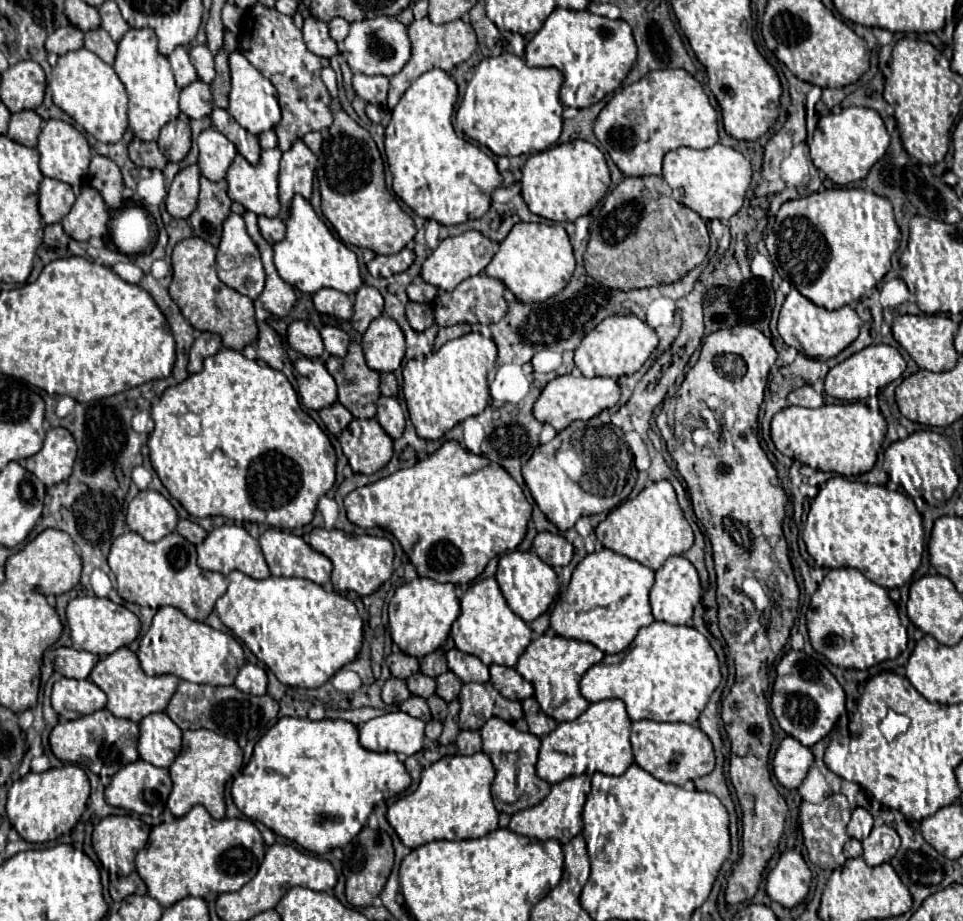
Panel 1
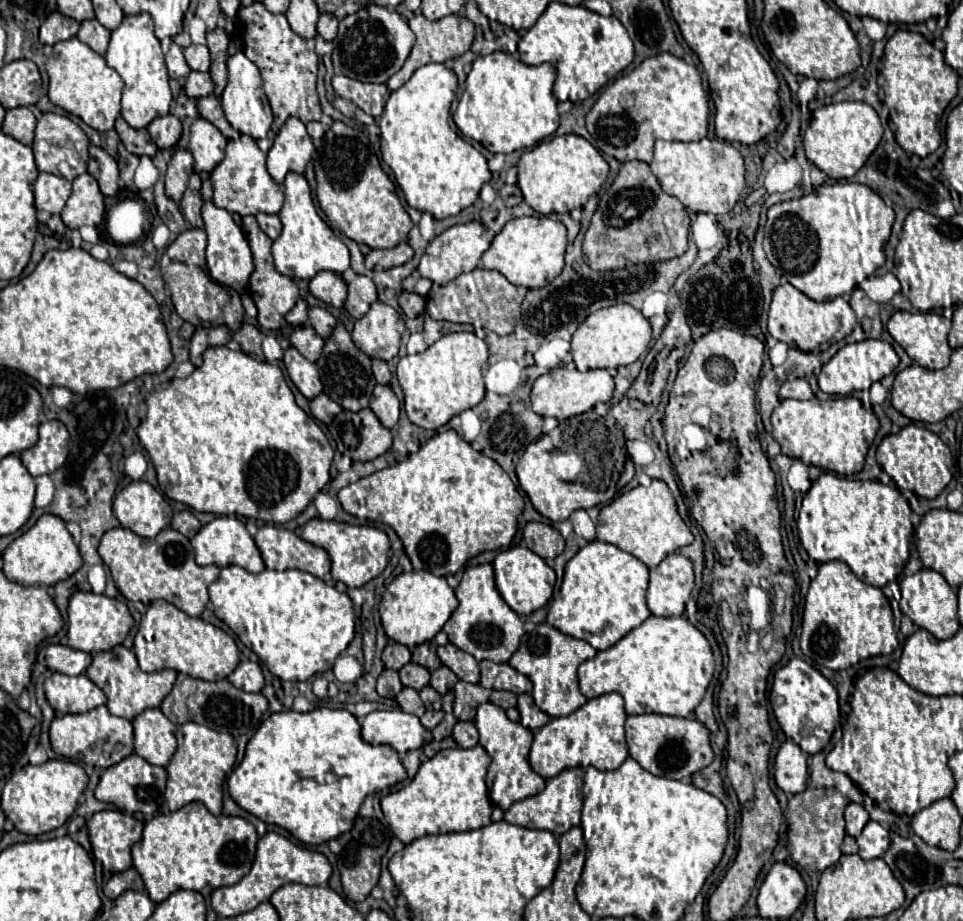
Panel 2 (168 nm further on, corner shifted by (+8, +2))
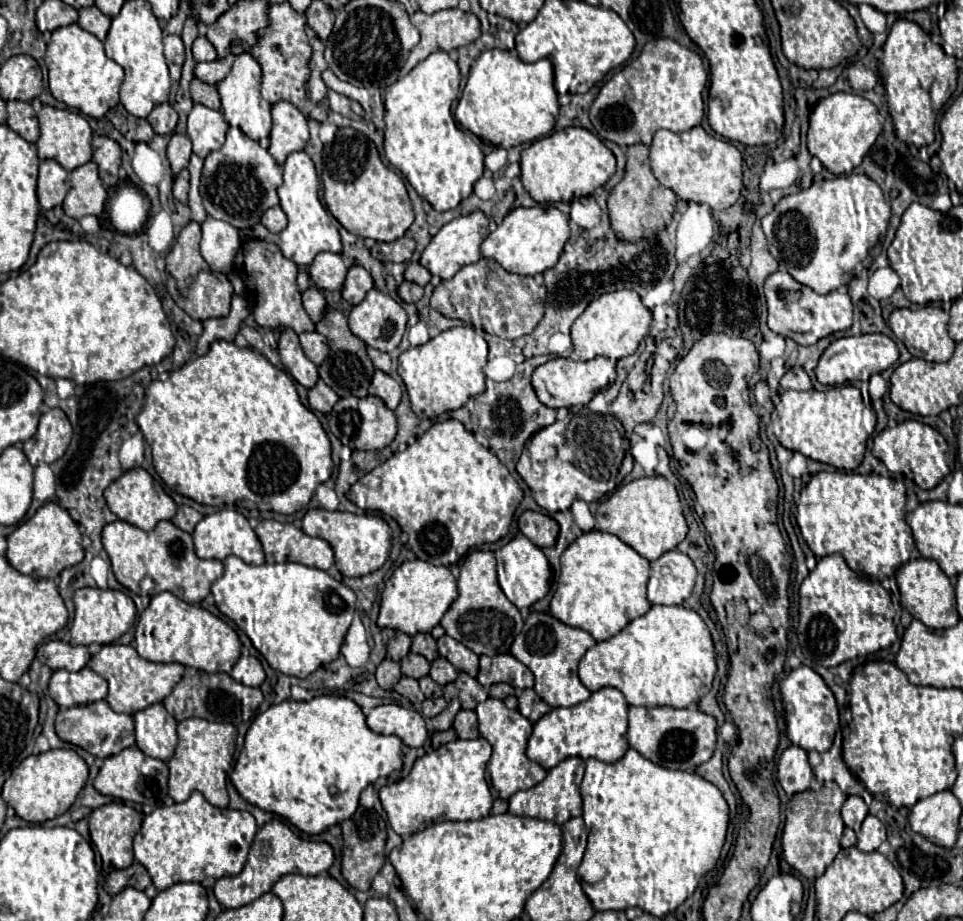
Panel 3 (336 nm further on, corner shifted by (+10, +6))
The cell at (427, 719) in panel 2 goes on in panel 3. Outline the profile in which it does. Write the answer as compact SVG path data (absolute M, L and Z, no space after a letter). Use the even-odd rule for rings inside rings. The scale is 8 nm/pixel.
M443 697L435 700L425 700L425 702L423 702L423 710L421 710L421 714L423 714L425 718L431 718L431 716L436 716L442 712L446 707L447 702Z

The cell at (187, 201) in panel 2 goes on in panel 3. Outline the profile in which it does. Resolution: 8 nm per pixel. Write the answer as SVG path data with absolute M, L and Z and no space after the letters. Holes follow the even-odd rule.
M181 170L175 176L175 184L173 184L173 196L181 202L187 202L187 192L189 192L189 172Z

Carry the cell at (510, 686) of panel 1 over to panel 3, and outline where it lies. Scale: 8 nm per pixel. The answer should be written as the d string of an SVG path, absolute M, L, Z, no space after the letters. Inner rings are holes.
M511 654L481 656L481 668L477 680L489 688L491 684L511 684L515 690L533 688L533 672Z

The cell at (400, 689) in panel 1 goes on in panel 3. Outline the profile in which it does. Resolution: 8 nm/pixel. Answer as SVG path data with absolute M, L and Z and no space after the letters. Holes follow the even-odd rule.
M385 658L379 666L377 666L377 684L383 688L383 690L391 690L399 678L401 678L401 666L391 660L391 658Z

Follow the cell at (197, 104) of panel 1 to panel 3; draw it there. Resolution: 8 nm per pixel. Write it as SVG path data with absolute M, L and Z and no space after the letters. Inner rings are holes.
M229 54L226 58L221 58L221 60L199 62L195 66L195 76L199 80L207 82L207 84L217 84L217 82L221 82L229 74L229 70L233 66L234 57L234 55Z

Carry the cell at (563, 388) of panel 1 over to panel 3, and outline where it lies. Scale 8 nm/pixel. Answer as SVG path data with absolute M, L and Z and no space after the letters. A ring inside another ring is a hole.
M597 356L587 362L575 362L571 358L553 358L533 372L533 388L539 396L539 400L549 408L571 408L571 406L583 406L589 404L589 400L609 388L615 380L615 364L609 358Z

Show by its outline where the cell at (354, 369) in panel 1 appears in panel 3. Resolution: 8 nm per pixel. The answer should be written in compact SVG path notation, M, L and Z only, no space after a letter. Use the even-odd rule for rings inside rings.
M327 310L325 316L321 318L321 322L317 324L317 332L327 336L329 340L329 356L327 360L319 366L319 376L331 386L335 388L335 392L343 398L343 396L357 396L357 398L365 398L369 384L371 384L371 376L373 376L373 364L365 352L365 344L363 340L359 340L347 326L347 318L337 312L337 310Z

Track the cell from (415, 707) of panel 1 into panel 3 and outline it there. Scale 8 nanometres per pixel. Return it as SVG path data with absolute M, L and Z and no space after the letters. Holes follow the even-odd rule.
M403 676L403 678L397 682L395 690L397 690L401 696L409 698L411 702L423 702L423 700L425 700L425 696L423 696L423 692L421 692L421 688L419 688L419 682L417 682L415 678Z

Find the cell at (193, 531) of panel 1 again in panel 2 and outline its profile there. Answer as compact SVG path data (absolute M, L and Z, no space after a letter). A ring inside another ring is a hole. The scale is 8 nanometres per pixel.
M183 510L183 512L179 512L179 514L173 516L171 528L177 530L177 532L181 532L181 534L187 536L187 538L193 538L193 536L199 532L201 524L199 524L199 520L197 520L189 510Z

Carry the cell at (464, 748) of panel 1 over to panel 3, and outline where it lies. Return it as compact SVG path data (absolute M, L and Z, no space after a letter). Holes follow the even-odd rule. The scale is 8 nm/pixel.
M461 710L455 716L453 728L457 730L459 738L469 740L469 738L479 738L479 730L477 730L477 714L473 710Z

